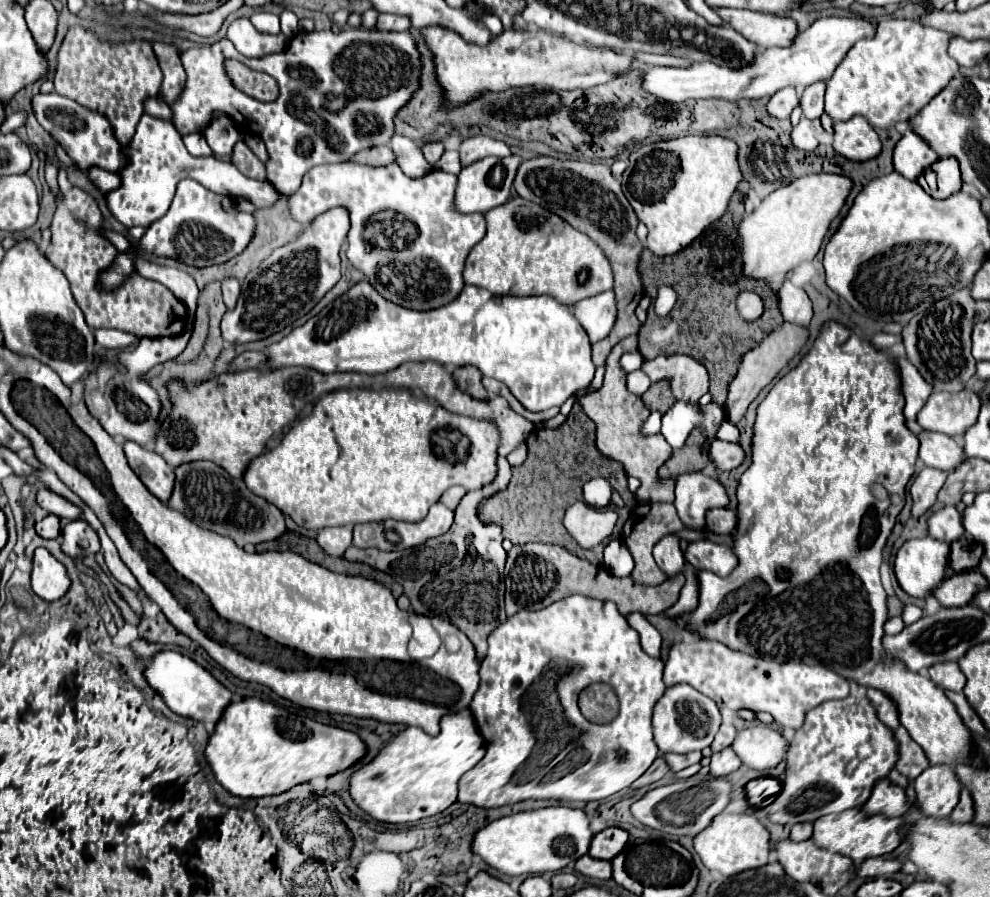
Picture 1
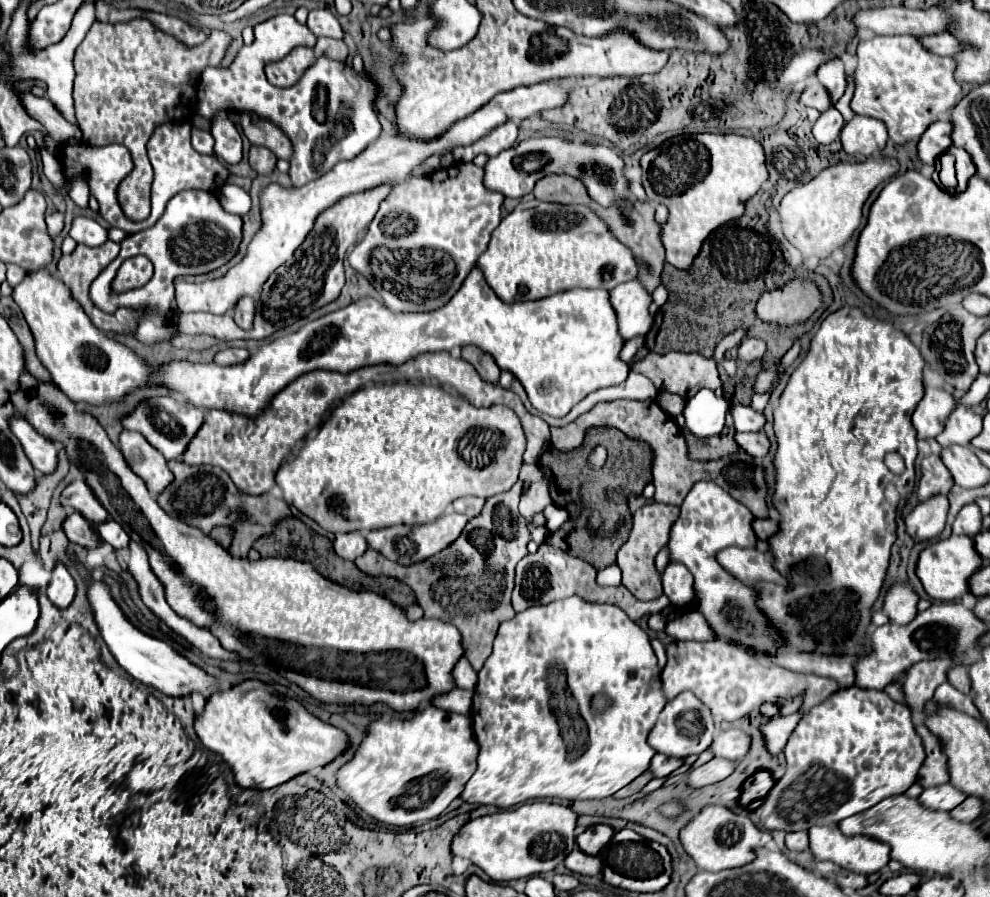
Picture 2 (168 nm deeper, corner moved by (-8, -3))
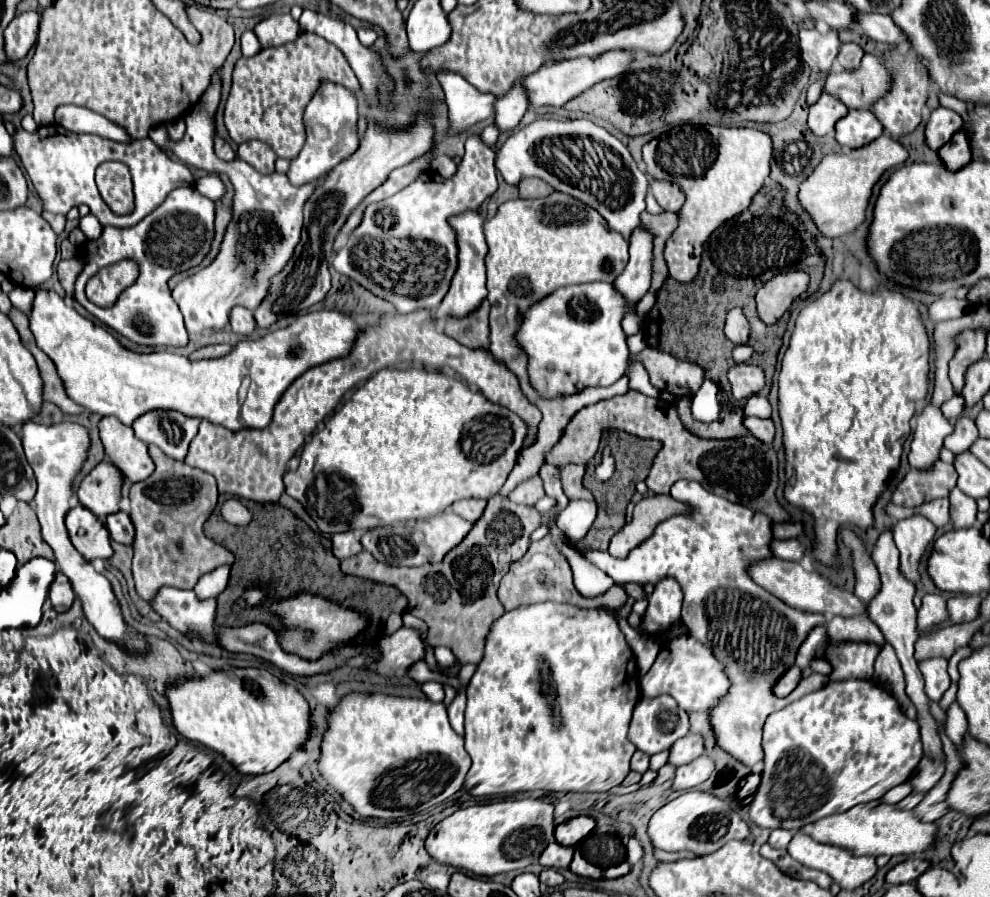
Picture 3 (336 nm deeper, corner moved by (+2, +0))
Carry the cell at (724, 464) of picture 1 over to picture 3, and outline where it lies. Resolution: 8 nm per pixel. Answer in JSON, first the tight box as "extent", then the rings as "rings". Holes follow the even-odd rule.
{"extent":[744,417,776,443],"rings":[[[746,417],[744,425],[748,427],[748,431],[752,431],[752,435],[764,443],[770,443],[776,435],[776,427],[772,419],[760,419],[760,417]]]}

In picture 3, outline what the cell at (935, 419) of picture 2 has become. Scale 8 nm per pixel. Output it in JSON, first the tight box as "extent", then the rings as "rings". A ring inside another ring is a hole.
{"extent":[908,405,952,471],"rings":[[[926,405],[916,415],[914,441],[908,455],[910,467],[918,471],[930,469],[940,459],[940,449],[944,447],[944,437],[952,433],[952,423],[944,419],[938,407]]]}

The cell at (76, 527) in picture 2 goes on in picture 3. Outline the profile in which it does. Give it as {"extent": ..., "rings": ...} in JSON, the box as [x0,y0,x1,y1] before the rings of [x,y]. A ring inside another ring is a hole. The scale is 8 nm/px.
{"extent":[66,505,112,561],"rings":[[[82,505],[70,509],[66,515],[66,529],[72,545],[82,553],[86,561],[96,557],[108,559],[112,555],[110,533],[106,525],[94,513],[90,513],[90,509]]]}

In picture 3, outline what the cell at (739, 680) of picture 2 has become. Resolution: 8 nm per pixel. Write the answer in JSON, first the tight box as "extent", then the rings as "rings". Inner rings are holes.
{"extent":[640,635,730,711],"rings":[[[682,635],[666,645],[658,653],[650,671],[640,679],[642,697],[658,697],[668,693],[686,711],[708,711],[728,691],[728,687],[730,681],[724,675],[724,667],[714,659],[712,651],[688,635]]]}

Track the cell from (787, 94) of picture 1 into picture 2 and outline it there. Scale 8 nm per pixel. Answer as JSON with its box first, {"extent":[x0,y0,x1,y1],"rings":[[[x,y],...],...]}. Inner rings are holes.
{"extent":[798,84,832,112],"rings":[[[812,84],[812,86],[804,88],[798,100],[800,100],[802,106],[816,108],[818,112],[824,112],[824,110],[828,110],[832,106],[830,104],[830,96],[828,96],[826,88],[822,88],[822,84]]]}

